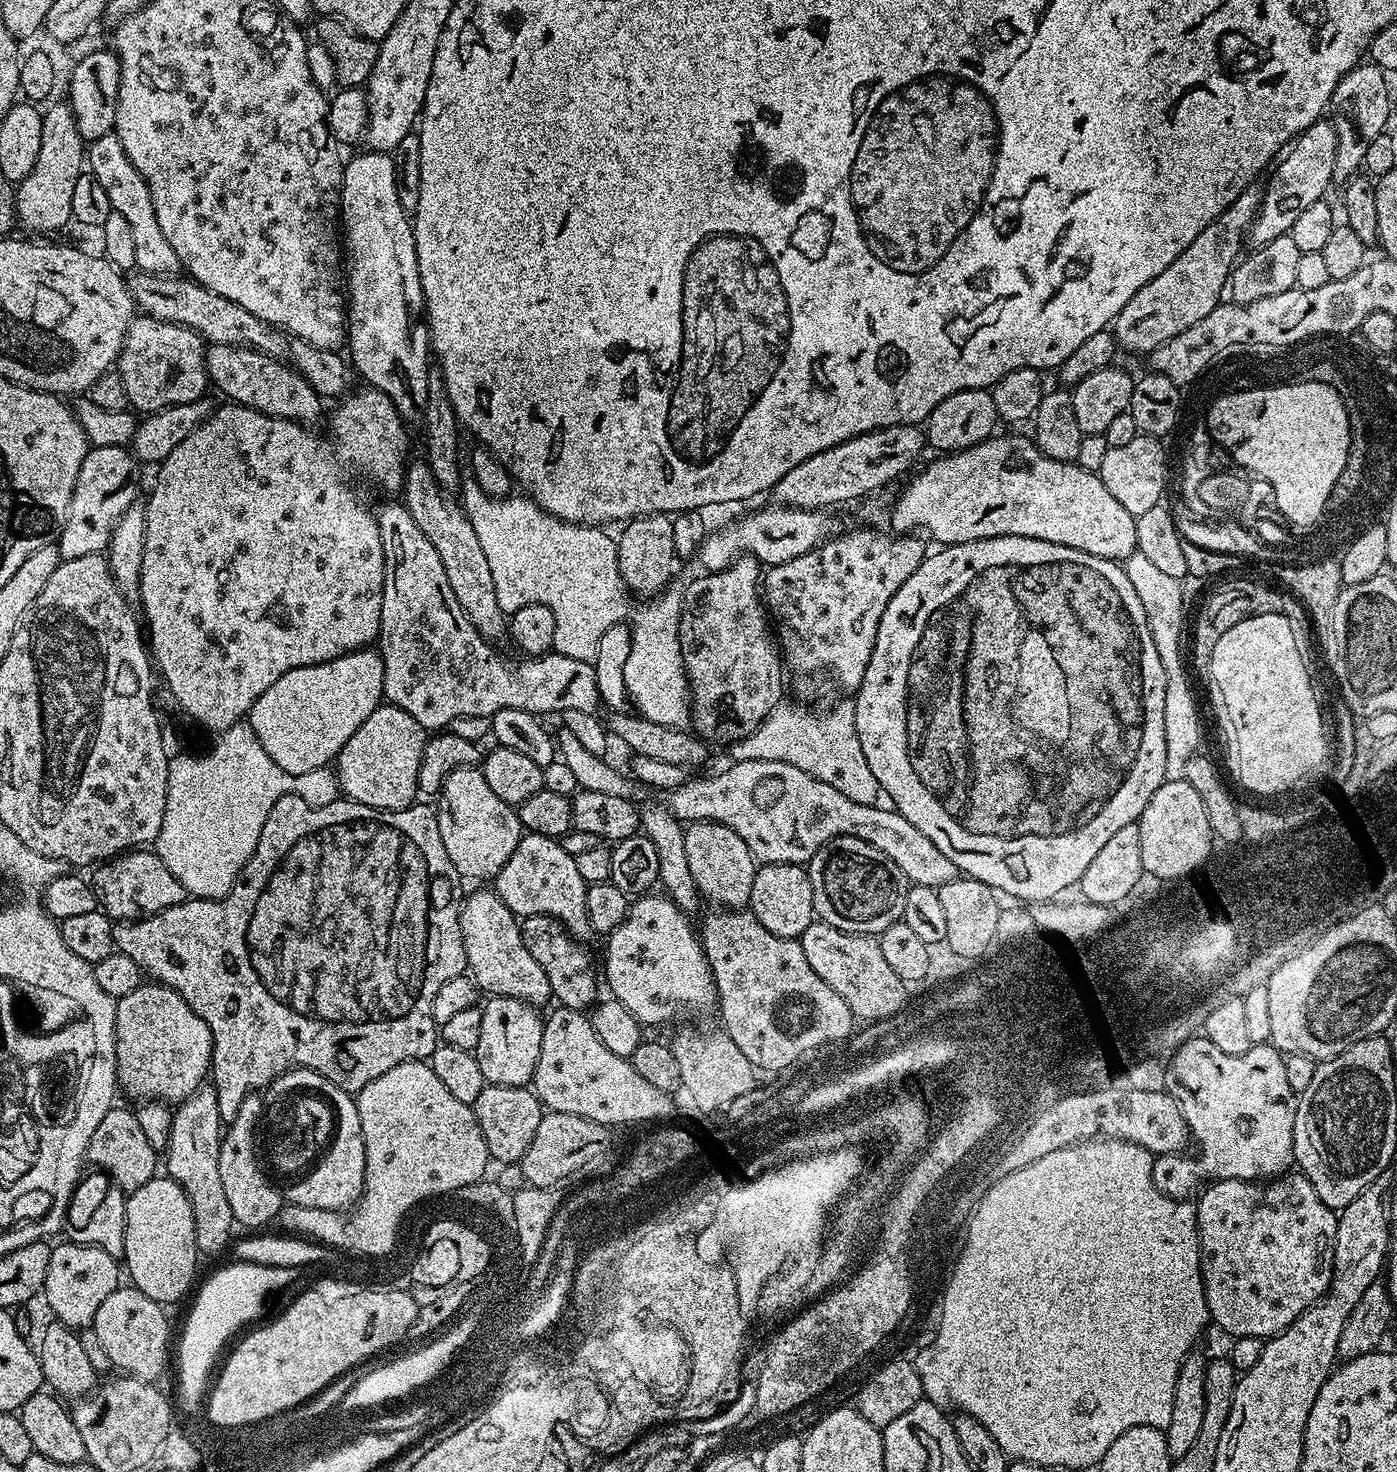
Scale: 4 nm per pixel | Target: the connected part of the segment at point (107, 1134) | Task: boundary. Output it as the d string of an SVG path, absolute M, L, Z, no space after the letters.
M109 1107L106 1118L102 1118L102 1122L91 1135L87 1148L87 1159L93 1160L112 1179L109 1181L126 1194L138 1190L138 1186L146 1186L146 1182L157 1175L156 1156L158 1149L150 1146L150 1141L131 1107Z

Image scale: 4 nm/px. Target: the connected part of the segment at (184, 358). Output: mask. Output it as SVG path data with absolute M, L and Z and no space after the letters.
M137 315L124 335L118 361L118 374L126 388L129 405L133 409L141 408L141 413L151 414L201 399L207 393L204 391L210 388L204 365L205 351L206 341L194 329Z

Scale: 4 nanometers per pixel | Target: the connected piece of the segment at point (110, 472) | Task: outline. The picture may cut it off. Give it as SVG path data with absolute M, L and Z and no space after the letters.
M89 447L78 470L66 522L60 528L58 543L61 560L82 558L86 554L100 554L107 549L112 528L120 521L123 512L137 503L136 468L138 469L137 461L127 447Z

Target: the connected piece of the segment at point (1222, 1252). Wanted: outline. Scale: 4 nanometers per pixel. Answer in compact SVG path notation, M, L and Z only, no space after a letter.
M1299 1170L1289 1171L1267 1182L1217 1180L1209 1183L1199 1196L1195 1206L1200 1239L1200 1273L1204 1279L1211 1323L1217 1324L1228 1338L1277 1336L1332 1285L1337 1213L1318 1198L1314 1186L1310 1186Z

